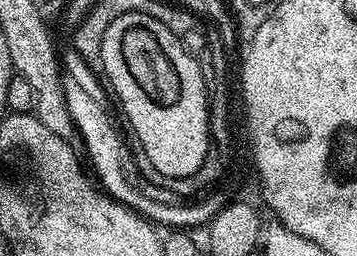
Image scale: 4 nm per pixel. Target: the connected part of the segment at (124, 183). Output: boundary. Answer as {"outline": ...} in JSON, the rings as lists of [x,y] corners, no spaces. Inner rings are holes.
{"outline":[[[67,93],[66,104],[68,113],[72,113],[72,121],[76,129],[82,135],[82,140],[86,146],[84,152],[85,158],[90,158],[90,163],[94,166],[93,174],[100,184],[101,190],[105,194],[115,198],[120,203],[125,203],[131,211],[137,211],[143,219],[154,225],[161,225],[163,228],[170,229],[170,221],[178,221],[177,206],[161,206],[156,200],[150,200],[146,196],[145,190],[137,189],[126,180],[126,171],[122,168],[122,147],[124,148],[124,139],[118,136],[118,131],[114,126],[115,120],[111,119],[82,119],[82,107],[78,103],[72,103],[72,93]]]}

